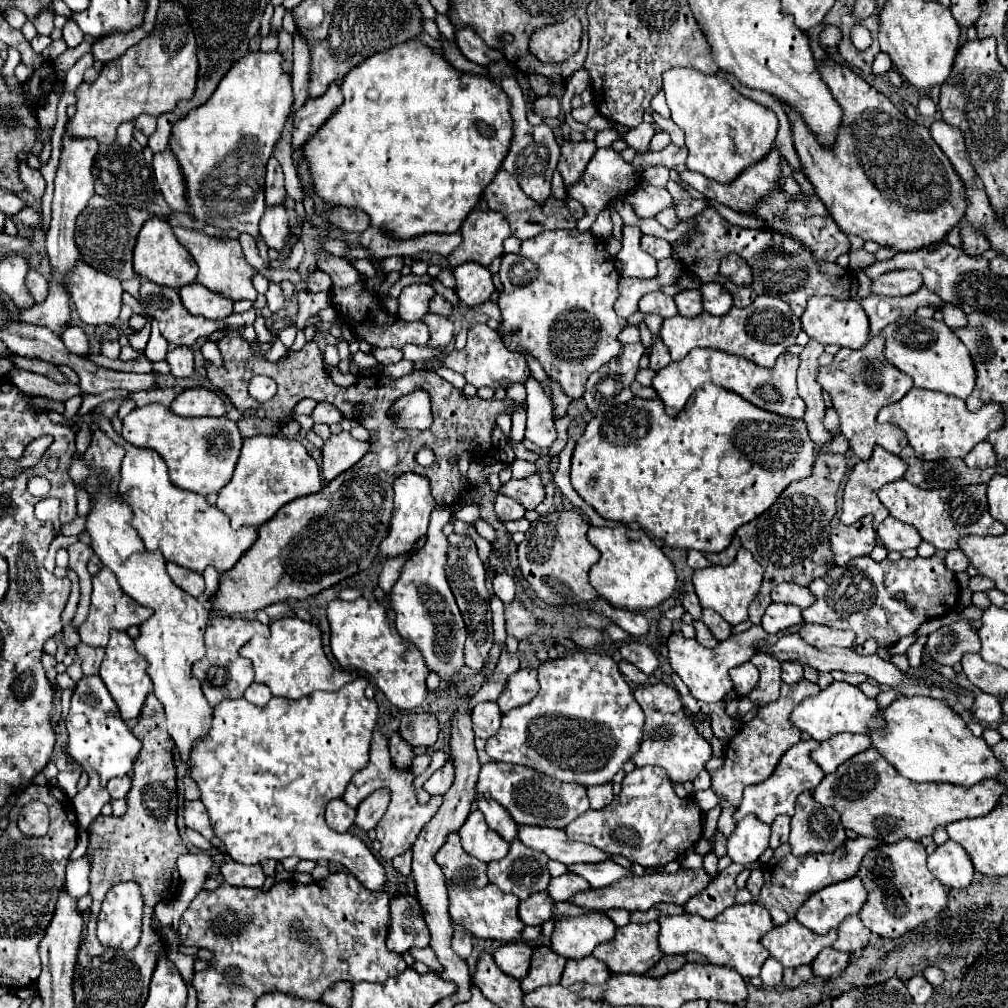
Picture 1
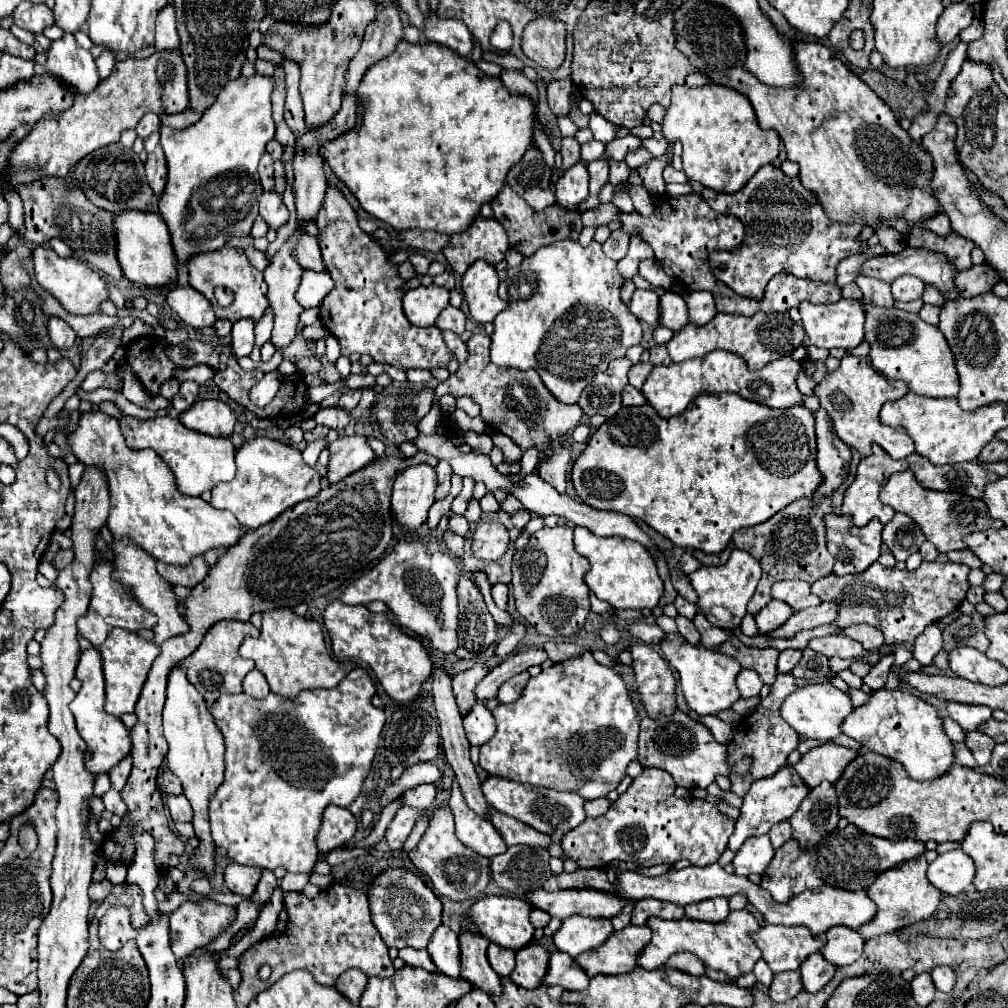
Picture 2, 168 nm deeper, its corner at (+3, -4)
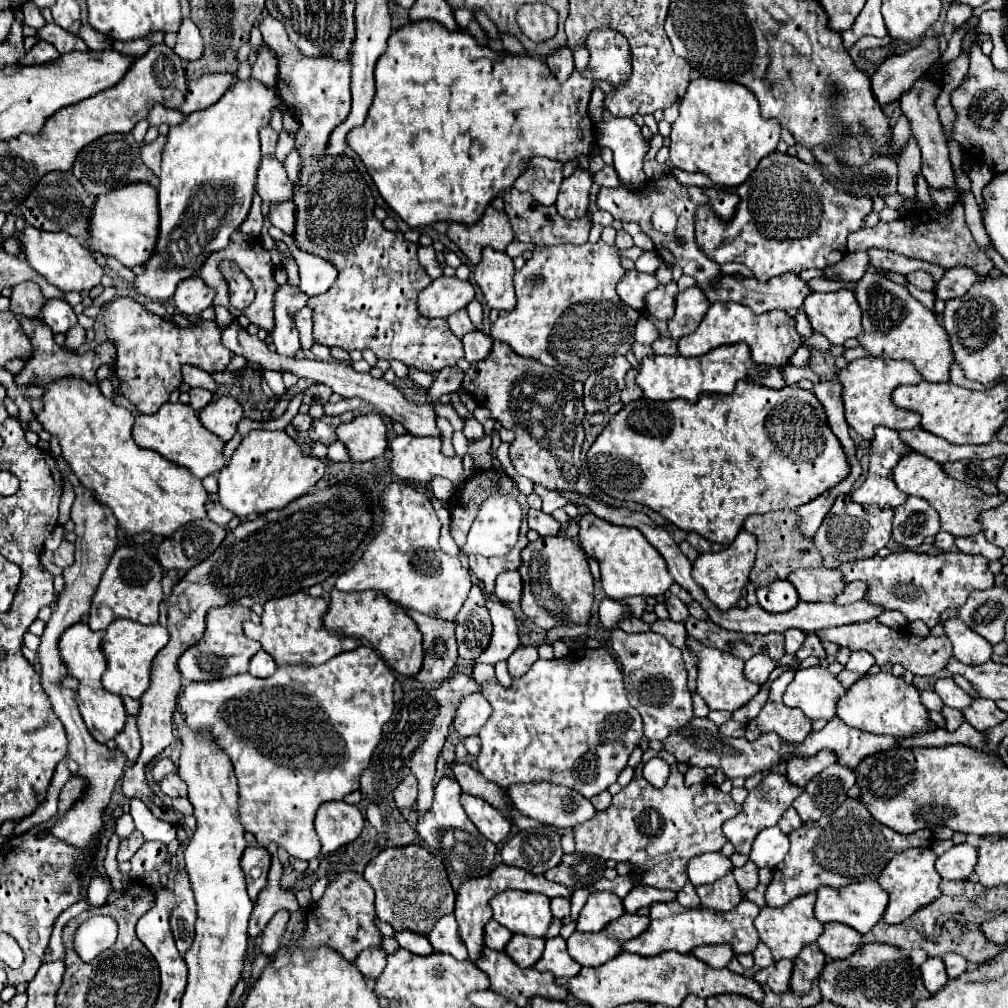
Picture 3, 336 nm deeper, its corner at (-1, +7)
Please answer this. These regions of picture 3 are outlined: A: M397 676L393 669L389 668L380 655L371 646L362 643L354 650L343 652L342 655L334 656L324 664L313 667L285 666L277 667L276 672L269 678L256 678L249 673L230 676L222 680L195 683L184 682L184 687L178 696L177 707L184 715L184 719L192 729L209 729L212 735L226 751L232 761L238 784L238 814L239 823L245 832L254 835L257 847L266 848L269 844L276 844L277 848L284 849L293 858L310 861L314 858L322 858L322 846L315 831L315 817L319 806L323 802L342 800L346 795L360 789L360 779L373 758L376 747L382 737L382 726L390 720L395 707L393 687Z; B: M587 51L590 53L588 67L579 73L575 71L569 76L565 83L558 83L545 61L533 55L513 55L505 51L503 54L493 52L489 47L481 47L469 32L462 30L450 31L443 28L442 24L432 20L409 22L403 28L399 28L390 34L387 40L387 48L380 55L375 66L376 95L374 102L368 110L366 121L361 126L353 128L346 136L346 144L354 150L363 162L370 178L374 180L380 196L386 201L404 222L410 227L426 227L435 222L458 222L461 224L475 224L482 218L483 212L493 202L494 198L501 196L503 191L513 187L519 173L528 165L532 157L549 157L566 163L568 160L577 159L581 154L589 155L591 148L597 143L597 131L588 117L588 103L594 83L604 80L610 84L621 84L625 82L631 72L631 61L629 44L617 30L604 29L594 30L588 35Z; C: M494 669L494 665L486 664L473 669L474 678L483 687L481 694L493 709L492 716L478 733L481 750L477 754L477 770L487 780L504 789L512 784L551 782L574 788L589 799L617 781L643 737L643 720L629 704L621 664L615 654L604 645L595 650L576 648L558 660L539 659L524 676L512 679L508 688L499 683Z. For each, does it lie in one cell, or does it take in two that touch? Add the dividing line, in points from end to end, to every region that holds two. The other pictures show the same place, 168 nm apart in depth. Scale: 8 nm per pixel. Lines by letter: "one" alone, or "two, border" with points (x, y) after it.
A: one
B: one
C: one

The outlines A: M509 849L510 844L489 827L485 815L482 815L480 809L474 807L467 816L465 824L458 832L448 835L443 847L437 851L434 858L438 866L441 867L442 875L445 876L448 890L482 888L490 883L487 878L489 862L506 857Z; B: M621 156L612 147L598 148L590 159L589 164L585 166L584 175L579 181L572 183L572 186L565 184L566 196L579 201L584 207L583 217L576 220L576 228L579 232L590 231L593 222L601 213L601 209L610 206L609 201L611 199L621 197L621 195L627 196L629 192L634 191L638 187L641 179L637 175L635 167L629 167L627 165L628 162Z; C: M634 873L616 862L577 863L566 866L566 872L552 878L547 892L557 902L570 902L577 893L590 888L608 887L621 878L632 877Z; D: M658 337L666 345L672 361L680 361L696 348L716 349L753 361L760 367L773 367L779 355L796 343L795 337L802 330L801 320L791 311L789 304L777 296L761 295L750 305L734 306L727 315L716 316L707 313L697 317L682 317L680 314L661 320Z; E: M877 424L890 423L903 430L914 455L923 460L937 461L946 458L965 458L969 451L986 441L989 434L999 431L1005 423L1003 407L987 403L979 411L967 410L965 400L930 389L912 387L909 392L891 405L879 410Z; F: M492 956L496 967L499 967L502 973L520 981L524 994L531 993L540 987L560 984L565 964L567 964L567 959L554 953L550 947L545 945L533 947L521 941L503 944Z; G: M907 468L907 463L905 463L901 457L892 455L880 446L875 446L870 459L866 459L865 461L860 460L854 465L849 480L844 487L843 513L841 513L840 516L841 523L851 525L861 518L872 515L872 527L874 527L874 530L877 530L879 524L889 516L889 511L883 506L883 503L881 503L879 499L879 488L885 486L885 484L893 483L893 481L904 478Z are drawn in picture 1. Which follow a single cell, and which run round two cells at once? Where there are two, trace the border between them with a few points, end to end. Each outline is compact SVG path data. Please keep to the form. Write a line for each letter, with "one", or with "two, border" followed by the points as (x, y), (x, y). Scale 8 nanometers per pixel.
A: two, border (458, 832), (462, 847), (469, 854), (487, 864)
B: one
C: two, border (566, 872), (579, 875), (590, 887)
D: one
E: one
F: two, border (535, 947), (528, 972), (520, 981)
G: one

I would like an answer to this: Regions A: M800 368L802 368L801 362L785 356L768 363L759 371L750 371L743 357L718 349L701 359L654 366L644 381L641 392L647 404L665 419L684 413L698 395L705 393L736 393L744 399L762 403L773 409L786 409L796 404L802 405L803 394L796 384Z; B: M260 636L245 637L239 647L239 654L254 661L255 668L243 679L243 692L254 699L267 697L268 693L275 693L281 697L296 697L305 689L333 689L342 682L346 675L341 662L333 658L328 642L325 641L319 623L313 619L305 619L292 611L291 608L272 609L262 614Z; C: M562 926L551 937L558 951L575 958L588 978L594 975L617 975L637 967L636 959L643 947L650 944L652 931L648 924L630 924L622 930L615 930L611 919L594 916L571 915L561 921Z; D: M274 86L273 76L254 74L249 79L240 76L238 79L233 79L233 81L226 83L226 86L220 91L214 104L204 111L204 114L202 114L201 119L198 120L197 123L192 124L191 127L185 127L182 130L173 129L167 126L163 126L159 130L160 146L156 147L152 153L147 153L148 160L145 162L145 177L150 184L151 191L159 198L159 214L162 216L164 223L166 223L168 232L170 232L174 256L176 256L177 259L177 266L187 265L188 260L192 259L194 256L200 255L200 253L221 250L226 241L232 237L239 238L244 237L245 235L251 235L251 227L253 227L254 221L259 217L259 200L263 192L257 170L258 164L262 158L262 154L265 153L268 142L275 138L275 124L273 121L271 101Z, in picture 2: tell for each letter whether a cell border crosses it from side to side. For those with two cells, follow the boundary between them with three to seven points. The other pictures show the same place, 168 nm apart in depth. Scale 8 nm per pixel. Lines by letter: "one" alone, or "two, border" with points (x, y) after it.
A: one
B: two, border (255, 668), (266, 679), (270, 691)
C: two, border (614, 929), (597, 946), (581, 952), (575, 958)
D: two, border (160, 145), (166, 161), (167, 172), (165, 184), (159, 196)

